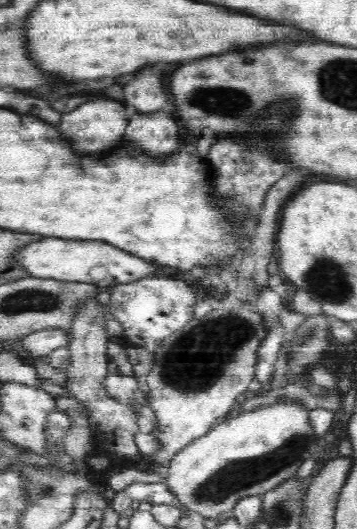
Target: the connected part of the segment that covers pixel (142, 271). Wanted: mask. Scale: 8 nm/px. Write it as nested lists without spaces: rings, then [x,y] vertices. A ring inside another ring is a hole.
[[[51,238],[47,240],[47,244],[39,244],[39,248],[31,248],[31,252],[23,256],[23,268],[29,272],[29,276],[76,283],[89,282],[108,289],[117,284],[135,283],[155,272],[155,266],[149,262],[149,259],[137,258],[134,254],[115,248],[111,244],[103,244],[100,240],[63,240],[63,238]],[[97,266],[107,268],[109,276],[105,280],[95,282],[89,276],[89,272]]]

